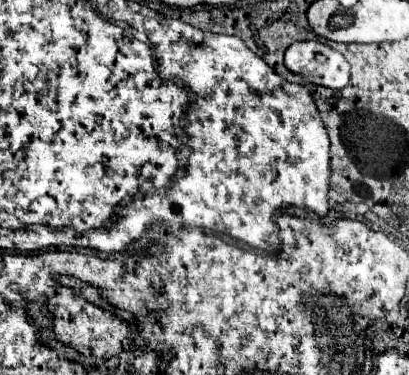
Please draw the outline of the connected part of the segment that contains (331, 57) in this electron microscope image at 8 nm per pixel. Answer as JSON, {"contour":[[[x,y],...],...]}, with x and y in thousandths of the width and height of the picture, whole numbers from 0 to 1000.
{"contour":[[[729,109],[699,131],[699,179],[714,195],[738,200],[748,216],[841,237],[856,216],[856,168],[812,125],[782,109]]]}

